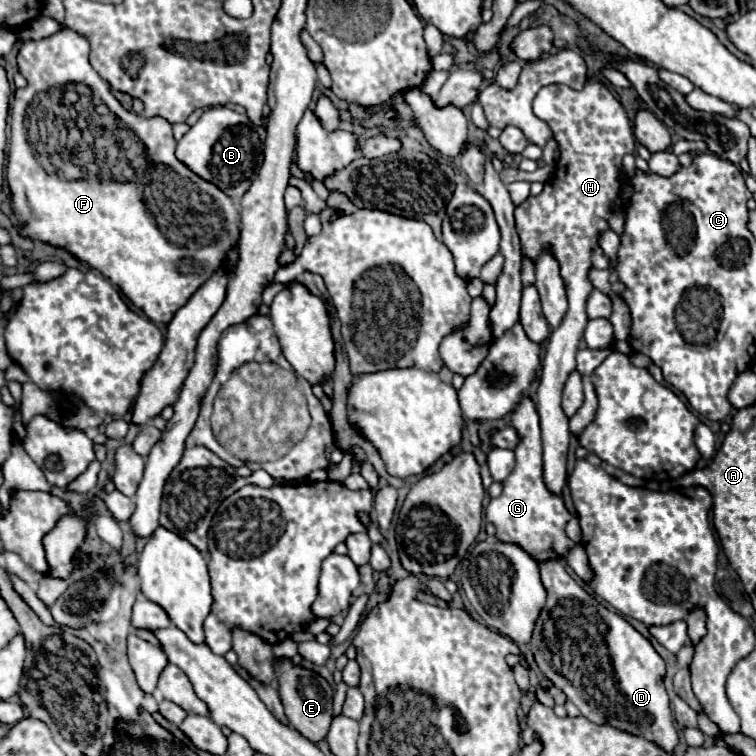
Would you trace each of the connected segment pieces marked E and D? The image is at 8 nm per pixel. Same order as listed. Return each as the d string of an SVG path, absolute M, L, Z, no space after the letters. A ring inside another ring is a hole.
M276 658L274 664L280 668L278 674L278 694L282 698L286 716L290 720L290 726L298 730L304 738L310 742L320 742L326 738L330 722L332 722L332 688L330 684L312 670L306 670L302 666L296 666L290 658Z
M562 560L542 562L540 574L548 590L548 602L536 622L530 650L542 674L548 676L590 722L642 736L664 752L672 752L678 744L678 732L672 728L670 700L664 688L666 664L652 642L622 616L604 608L594 596L582 590L568 576Z

